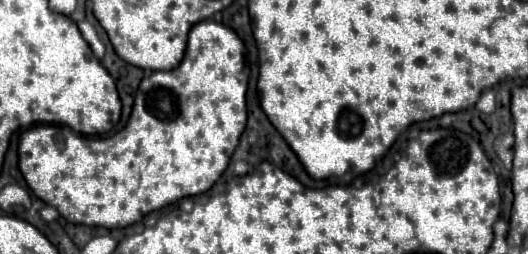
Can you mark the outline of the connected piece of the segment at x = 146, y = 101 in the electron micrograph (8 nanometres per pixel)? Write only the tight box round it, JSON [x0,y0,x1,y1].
[19,20,247,228]

